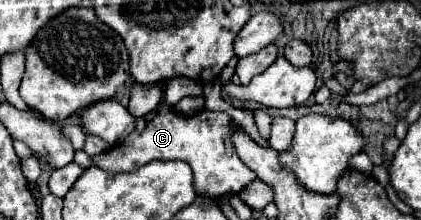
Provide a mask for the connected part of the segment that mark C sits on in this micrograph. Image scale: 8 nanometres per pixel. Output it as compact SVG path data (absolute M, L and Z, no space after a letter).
M159 103L153 111L137 121L137 129L129 139L91 159L93 165L101 167L107 173L135 171L155 159L179 159L191 165L197 195L211 199L217 199L221 195L237 195L249 181L253 181L255 173L241 163L237 151L229 141L229 133L235 127L237 123L233 123L231 117L225 113L213 113L203 109L199 115L181 117L171 105Z

